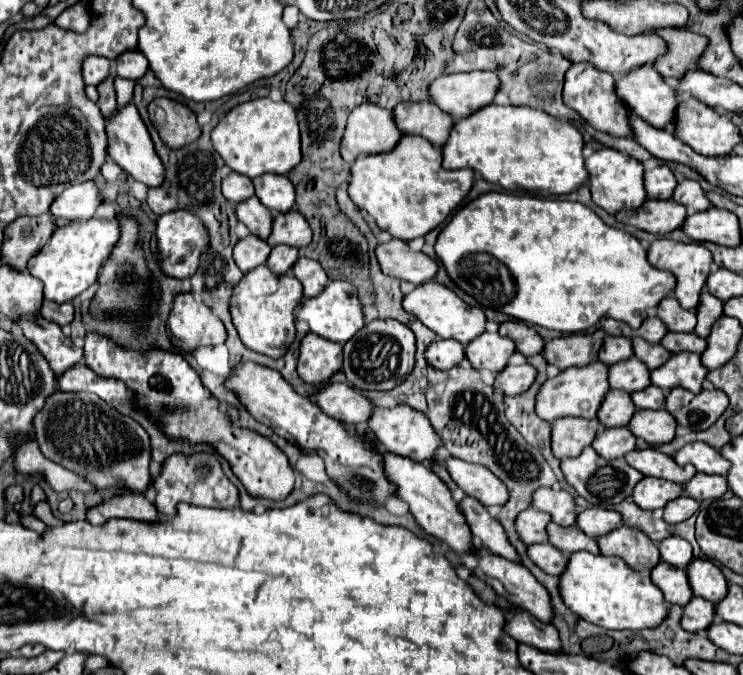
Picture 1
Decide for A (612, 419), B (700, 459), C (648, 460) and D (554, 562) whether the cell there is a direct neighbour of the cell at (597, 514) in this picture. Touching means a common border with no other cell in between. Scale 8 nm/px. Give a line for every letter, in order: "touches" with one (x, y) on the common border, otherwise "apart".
A: apart
B: apart
C: apart
D: apart

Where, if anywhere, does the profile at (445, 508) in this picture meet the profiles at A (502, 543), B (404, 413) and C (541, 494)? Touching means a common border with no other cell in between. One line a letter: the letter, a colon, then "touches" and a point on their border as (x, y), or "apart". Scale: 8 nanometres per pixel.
A: touches (466, 522)
B: touches (405, 456)
C: apart

